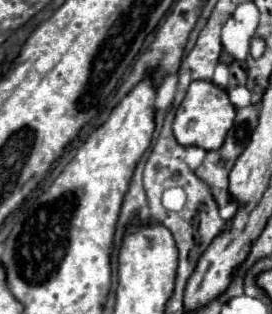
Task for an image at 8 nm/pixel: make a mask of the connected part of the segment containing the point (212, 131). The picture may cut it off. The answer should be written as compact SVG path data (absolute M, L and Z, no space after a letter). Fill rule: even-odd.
M193 81L187 89L185 99L177 107L177 115L173 121L173 133L179 145L183 147L195 145L205 151L211 151L223 145L223 139L227 131L231 129L233 119L235 119L235 107L231 105L229 95L221 87L213 85L211 81Z

